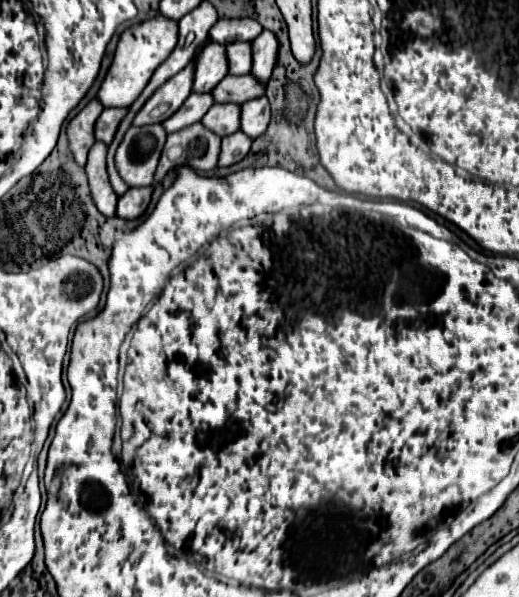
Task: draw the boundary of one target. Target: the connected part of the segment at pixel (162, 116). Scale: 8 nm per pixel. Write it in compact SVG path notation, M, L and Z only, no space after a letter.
M190 63L186 69L182 69L178 75L174 75L172 79L168 79L146 103L144 107L138 111L138 115L134 117L132 125L142 127L142 125L152 125L152 123L162 123L166 121L172 113L176 113L180 109L180 105L188 99L188 95L192 93L192 67L194 63Z

